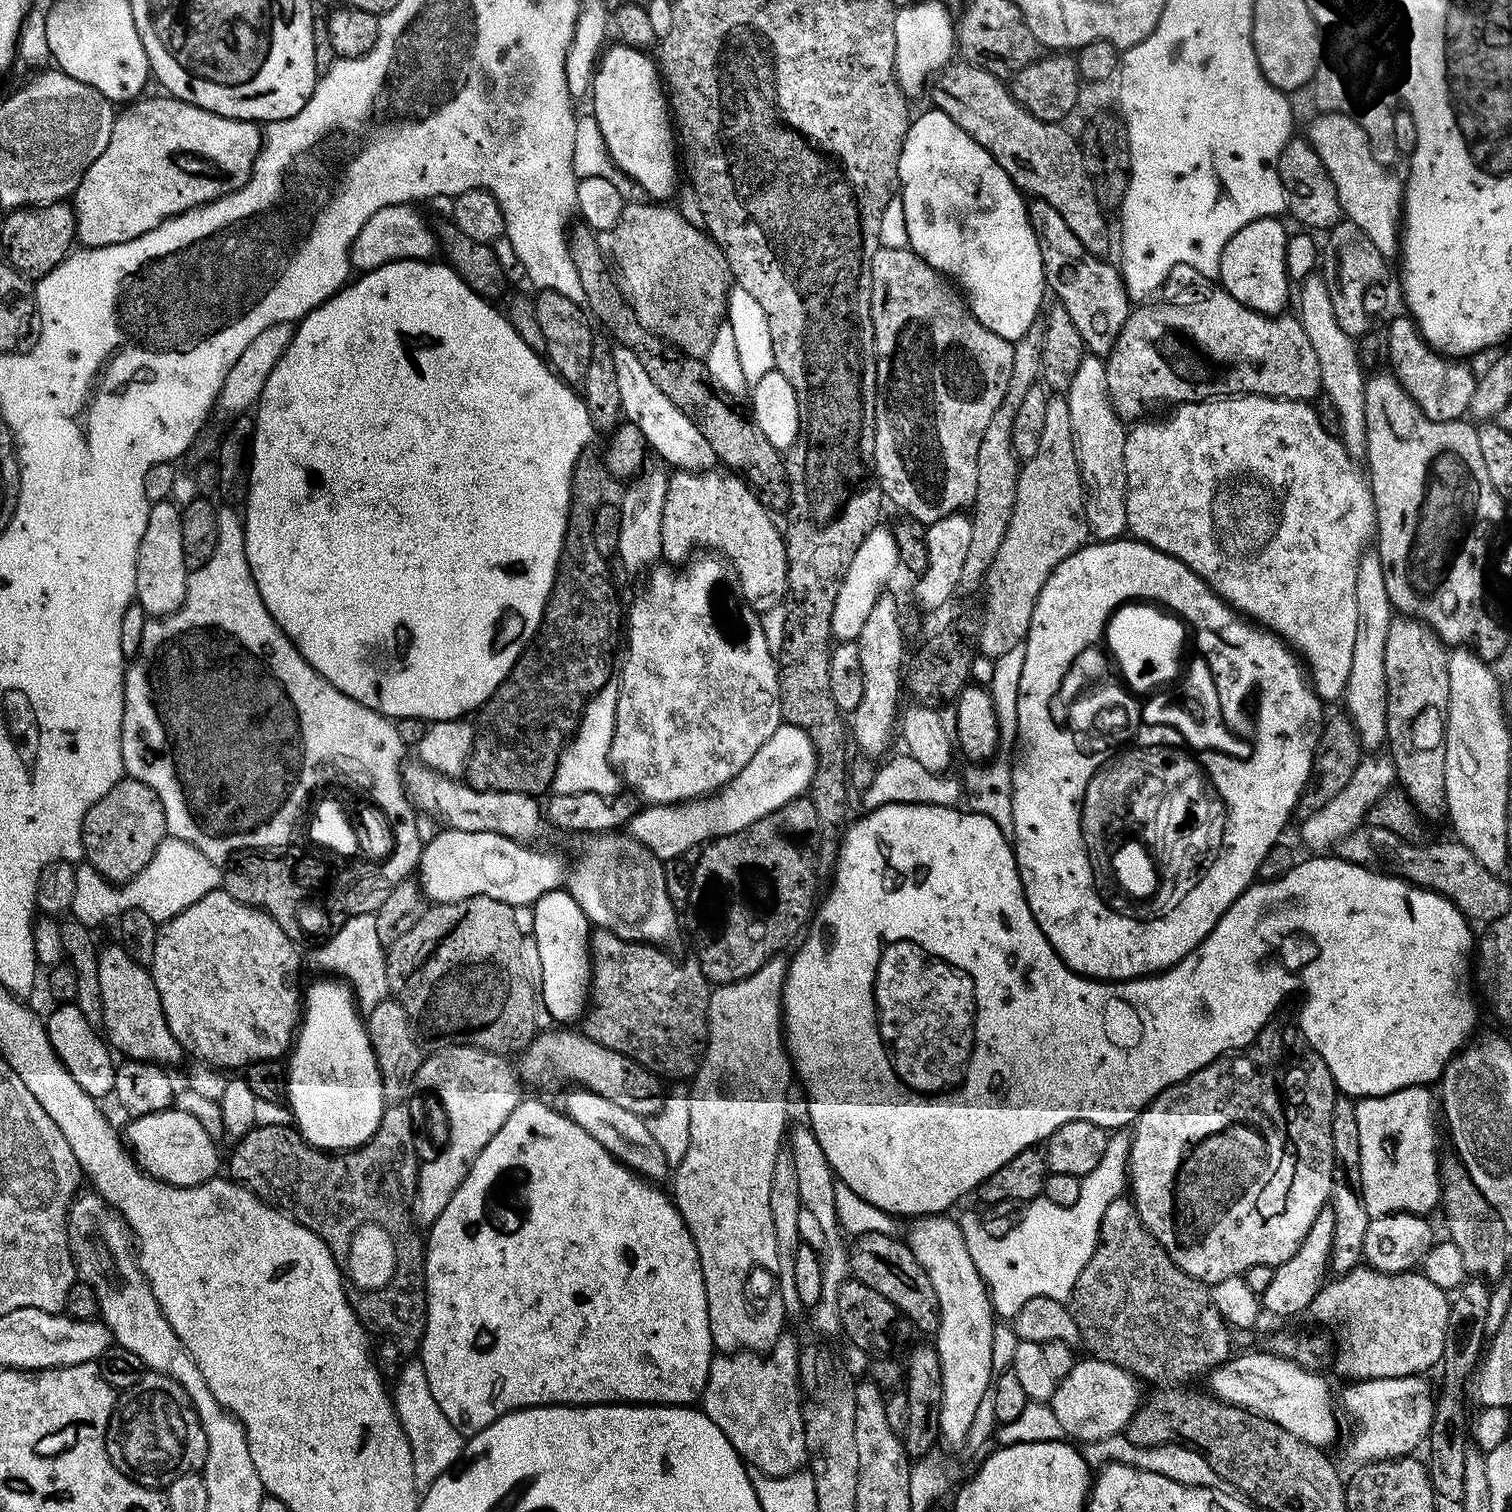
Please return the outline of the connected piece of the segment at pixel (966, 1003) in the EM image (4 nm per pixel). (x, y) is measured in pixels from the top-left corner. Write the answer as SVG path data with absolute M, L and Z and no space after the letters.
M889 944L881 951L876 967L876 1014L880 1039L892 1058L892 1068L909 1088L921 1094L940 1094L963 1081L976 1034L976 987L968 973L929 956L919 944Z

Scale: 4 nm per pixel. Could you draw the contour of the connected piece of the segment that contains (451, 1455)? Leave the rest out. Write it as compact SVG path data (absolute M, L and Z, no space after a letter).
M419 1366L401 1370L400 1377L396 1380L396 1392L394 1388L394 1403L396 1416L410 1442L416 1479L421 1485L431 1485L432 1481L453 1467L464 1455L466 1438L452 1425L450 1418L442 1414L438 1402L434 1402L434 1394L430 1394L430 1382L426 1382L426 1374Z

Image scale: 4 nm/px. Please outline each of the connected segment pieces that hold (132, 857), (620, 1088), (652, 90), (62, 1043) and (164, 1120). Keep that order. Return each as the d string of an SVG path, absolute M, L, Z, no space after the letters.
M125 778L118 781L105 796L98 798L94 806L90 806L82 831L84 833L84 860L93 864L105 880L127 882L134 879L147 866L150 858L154 858L158 846L166 839L168 827L166 814L162 810L162 802L158 794L154 794L154 790L150 790L150 786L142 782Z
M541 1031L536 1039L530 1041L528 1047L519 1053L518 1075L527 1087L529 1084L532 1088L556 1088L563 1080L569 1080L569 1085L602 1094L602 1098L622 1106L622 1110L630 1110L630 1114L650 1118L660 1110L662 1091L660 1092L661 1081L657 1073L643 1068L637 1060L631 1060L626 1054L594 1042L584 1035L583 1031L556 1031L560 1032Z
M613 43L612 49L599 57L598 67L592 78L590 112L596 117L598 127L602 130L609 154L613 162L631 179L637 189L649 192L651 199L664 202L676 188L676 172L678 176L678 144L674 139L674 125L668 106L668 97L662 87L658 64L648 57L647 51L629 48L627 44Z
M64 1002L56 1006L56 1009L46 1016L46 1027L50 1046L54 1046L56 1057L64 1063L66 1070L74 1078L74 1082L82 1086L85 1094L93 1098L111 1097L114 1093L114 1078L116 1077L116 1064L114 1059L112 1060L113 1053L109 1045L98 1035L97 1029L86 1020L77 1004Z
M173 1106L164 1112L137 1116L127 1122L127 1147L147 1175L166 1184L173 1184L175 1180L193 1180L196 1184L205 1184L217 1175L220 1156L216 1153L216 1144L208 1133L209 1129L198 1118Z

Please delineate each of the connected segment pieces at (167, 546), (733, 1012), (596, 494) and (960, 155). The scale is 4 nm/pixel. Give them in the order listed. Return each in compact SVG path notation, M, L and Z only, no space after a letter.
M171 499L157 500L149 507L146 534L138 546L136 559L136 600L139 607L152 618L163 618L178 610L184 603L188 585L189 567L182 550L181 509L172 505Z
M773 958L754 974L735 980L732 984L713 987L709 991L708 1043L704 1046L704 1055L700 1057L700 1067L691 1077L692 1089L686 1092L686 1158L675 1165L670 1187L676 1208L696 1243L702 1278L708 1276L704 1293L708 1303L710 1334L713 1345L724 1354L745 1350L767 1353L780 1339L780 1323L786 1317L782 1298L768 1300L768 1304L744 1304L744 1296L748 1296L748 1300L756 1296L756 1292L744 1292L744 1276L748 1276L748 1268L756 1268L756 1260L768 1260L772 1265L776 1262L770 1186L776 1155L786 1140L786 1125L789 1123L788 1083L794 1080L794 1069L786 1047L786 1033L782 1027L782 997L787 974L787 963L783 959L780 961L780 958Z
M592 446L584 448L574 462L568 525L564 531L552 593L548 596L548 605L544 607L544 616L536 635L493 696L475 713L466 783L469 788L476 788L479 792L547 793L552 788L560 754L574 736L585 703L613 679L612 651L616 648L616 639L622 636L622 604L620 608L620 596L616 593L612 572L596 545L596 532L592 529L600 512L600 503L604 500L604 464L594 449Z
M931 110L924 112L920 117L913 119L908 125L908 133L902 146L902 154L898 162L898 174L900 182L898 185L898 198L904 203L904 213L906 214L906 234L908 235L908 247L917 252L920 257L927 262L935 272L958 285L968 308L986 326L986 330L994 330L1002 338L1010 341L1018 341L1030 330L1032 324L1037 323L1042 312L1042 305L1045 303L1046 285L1043 274L1042 255L1039 250L1038 240L1035 238L1034 230L1031 228L1028 217L1028 205L1016 183L998 166L998 162L988 153L983 146L979 145L965 130L962 130L954 119L948 117L944 112Z

